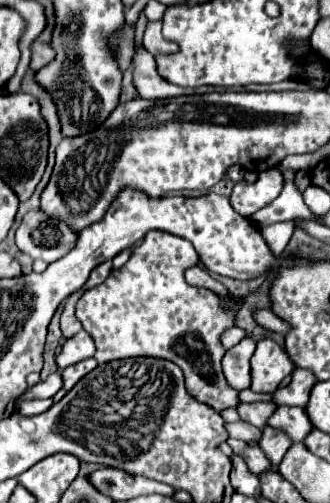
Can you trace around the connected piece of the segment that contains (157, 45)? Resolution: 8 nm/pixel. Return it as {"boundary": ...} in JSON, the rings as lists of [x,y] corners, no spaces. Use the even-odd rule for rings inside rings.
{"boundary":[[[150,21],[148,23],[148,29],[144,33],[144,47],[154,55],[170,55],[170,53],[176,53],[179,50],[178,45],[174,42],[166,41],[162,37],[162,23],[160,21]]]}

